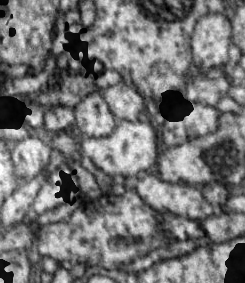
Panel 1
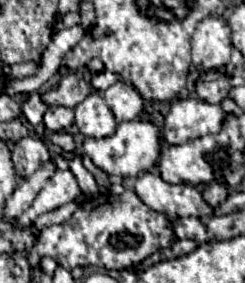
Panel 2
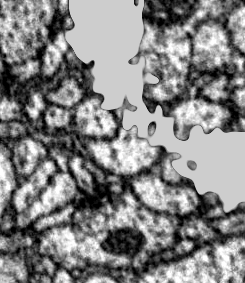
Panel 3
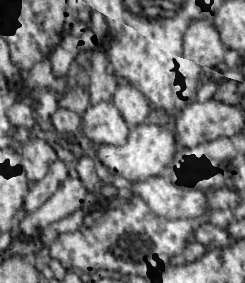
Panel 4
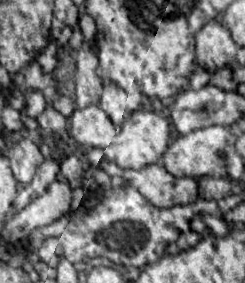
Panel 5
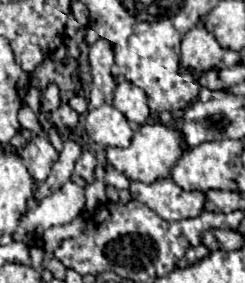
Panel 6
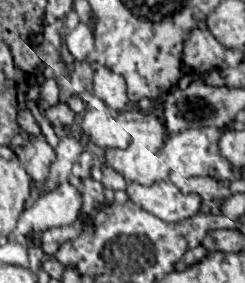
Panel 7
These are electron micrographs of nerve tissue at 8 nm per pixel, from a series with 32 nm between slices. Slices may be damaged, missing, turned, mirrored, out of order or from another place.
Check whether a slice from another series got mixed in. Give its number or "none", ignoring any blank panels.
none

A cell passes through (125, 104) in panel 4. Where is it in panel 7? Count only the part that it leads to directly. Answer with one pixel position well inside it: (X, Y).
(110, 88)

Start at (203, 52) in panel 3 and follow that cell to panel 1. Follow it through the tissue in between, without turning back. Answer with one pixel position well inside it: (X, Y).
(212, 38)

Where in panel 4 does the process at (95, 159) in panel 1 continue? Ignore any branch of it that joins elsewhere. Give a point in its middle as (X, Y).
(149, 152)

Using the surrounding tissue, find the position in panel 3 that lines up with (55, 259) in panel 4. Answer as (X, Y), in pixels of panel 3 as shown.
(45, 254)

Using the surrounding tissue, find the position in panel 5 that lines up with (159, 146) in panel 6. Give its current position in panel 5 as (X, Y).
(150, 133)

